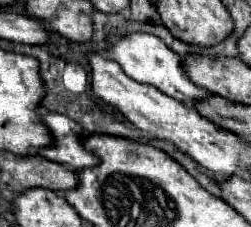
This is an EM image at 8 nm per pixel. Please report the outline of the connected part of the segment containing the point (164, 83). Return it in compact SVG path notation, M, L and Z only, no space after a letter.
M133 33L127 37L117 37L109 43L107 51L111 51L113 59L121 65L121 69L135 81L139 83L147 83L157 87L161 93L183 101L183 103L197 103L201 99L211 97L211 93L203 87L197 87L195 83L191 83L191 79L187 77L187 73L183 71L183 59L173 53L159 37L149 35L149 33Z

